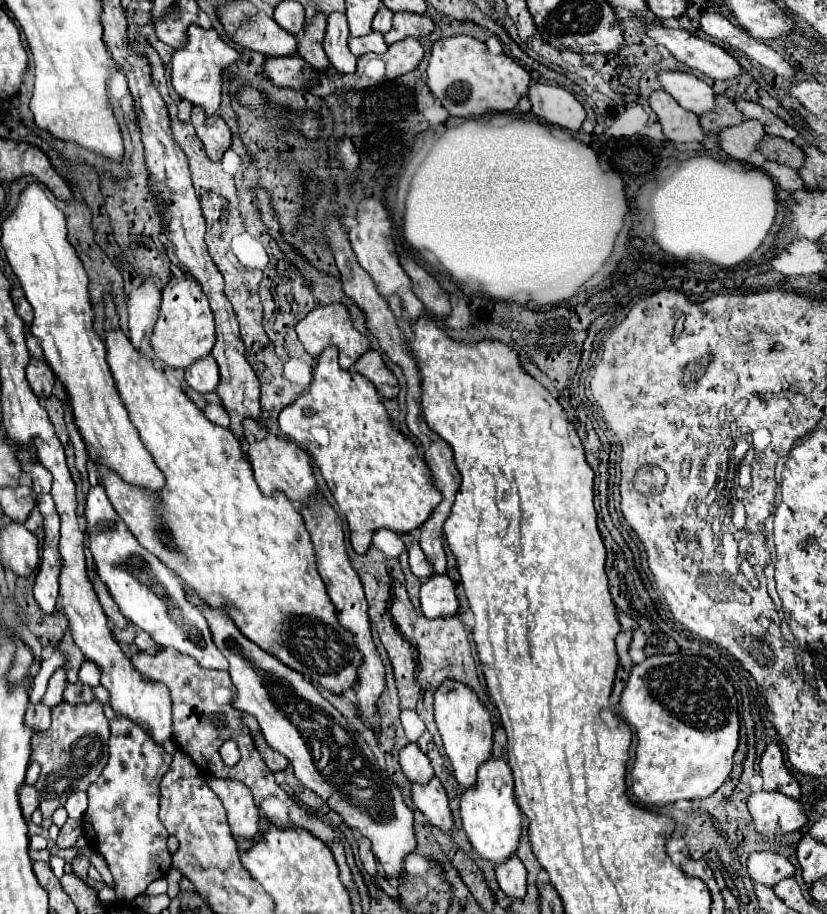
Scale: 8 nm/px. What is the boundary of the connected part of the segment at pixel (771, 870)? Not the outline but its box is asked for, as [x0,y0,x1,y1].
[749,852,795,886]

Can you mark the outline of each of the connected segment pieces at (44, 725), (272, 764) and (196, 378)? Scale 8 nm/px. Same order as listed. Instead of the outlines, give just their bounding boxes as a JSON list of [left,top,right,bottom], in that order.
[[25,704,51,732],[243,714,289,772],[185,356,219,394]]

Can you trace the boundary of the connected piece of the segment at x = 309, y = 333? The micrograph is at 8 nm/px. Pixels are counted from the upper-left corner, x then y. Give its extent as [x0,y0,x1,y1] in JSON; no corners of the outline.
[297,304,369,368]

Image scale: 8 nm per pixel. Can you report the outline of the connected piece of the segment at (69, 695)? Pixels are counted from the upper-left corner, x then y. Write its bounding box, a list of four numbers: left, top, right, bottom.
[63,682,97,706]

